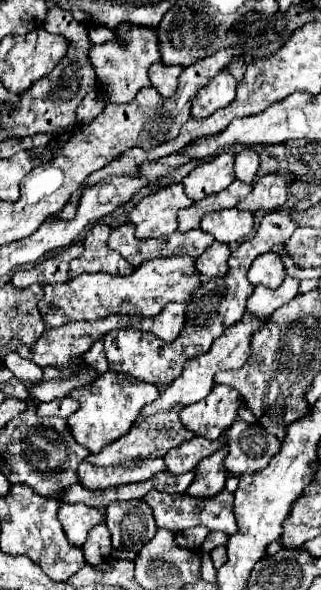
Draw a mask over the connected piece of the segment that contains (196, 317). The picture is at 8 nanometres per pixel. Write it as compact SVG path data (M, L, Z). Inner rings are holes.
M291 210L267 212L261 220L261 226L259 226L255 238L245 240L233 248L231 258L229 258L227 278L211 278L195 290L191 304L209 304L209 306L189 306L187 322L185 322L183 330L179 332L179 338L175 338L173 342L167 344L159 338L153 338L153 334L139 332L139 330L111 330L103 338L109 370L129 374L143 382L151 382L153 386L157 386L157 390L161 394L165 390L165 386L169 386L175 378L179 378L179 374L189 358L205 354L211 348L211 342L215 338L219 338L219 334L223 334L223 330L227 330L227 326L233 326L235 322L239 322L243 318L245 300L251 296L251 290L253 290L253 284L247 280L247 270L249 270L251 262L259 254L269 252L275 244L285 244L295 228L297 226L291 220Z

